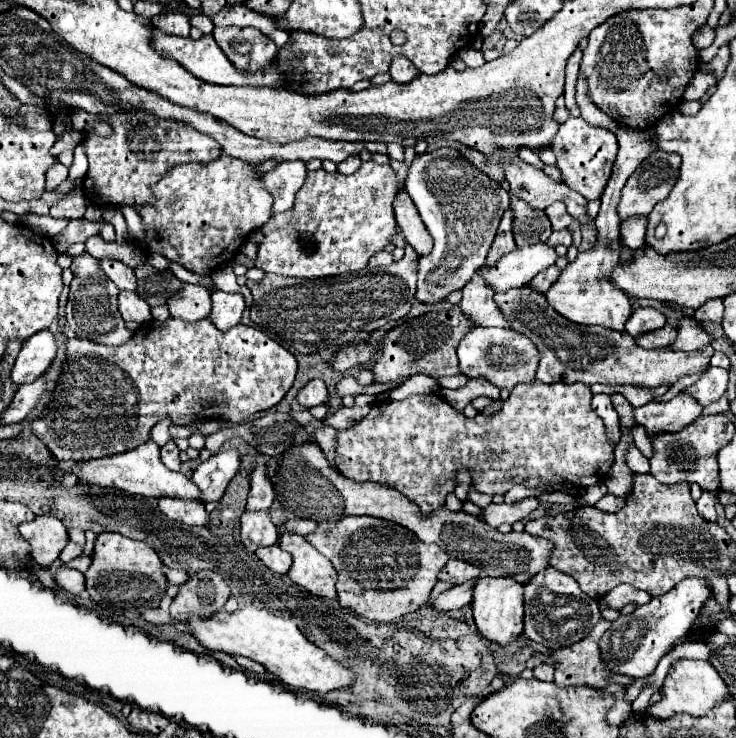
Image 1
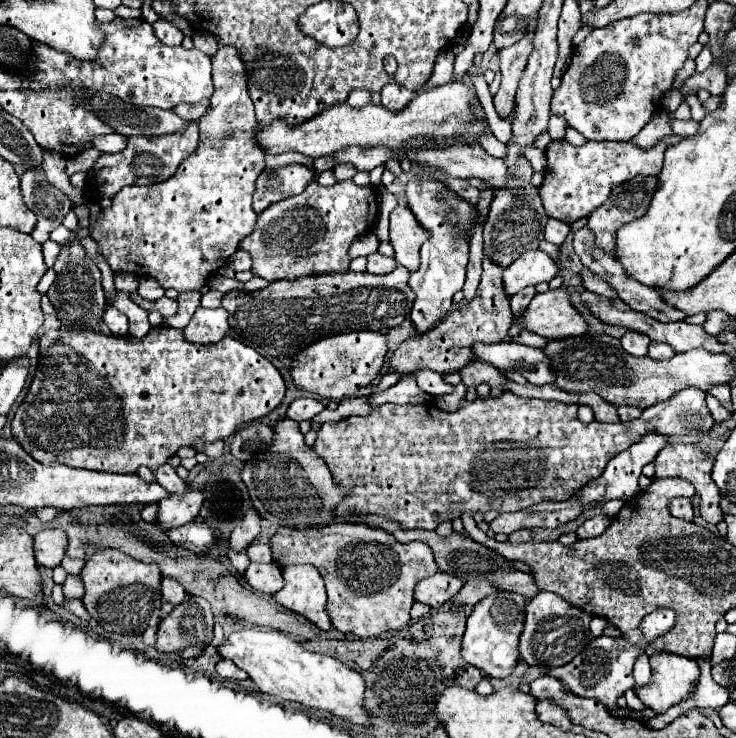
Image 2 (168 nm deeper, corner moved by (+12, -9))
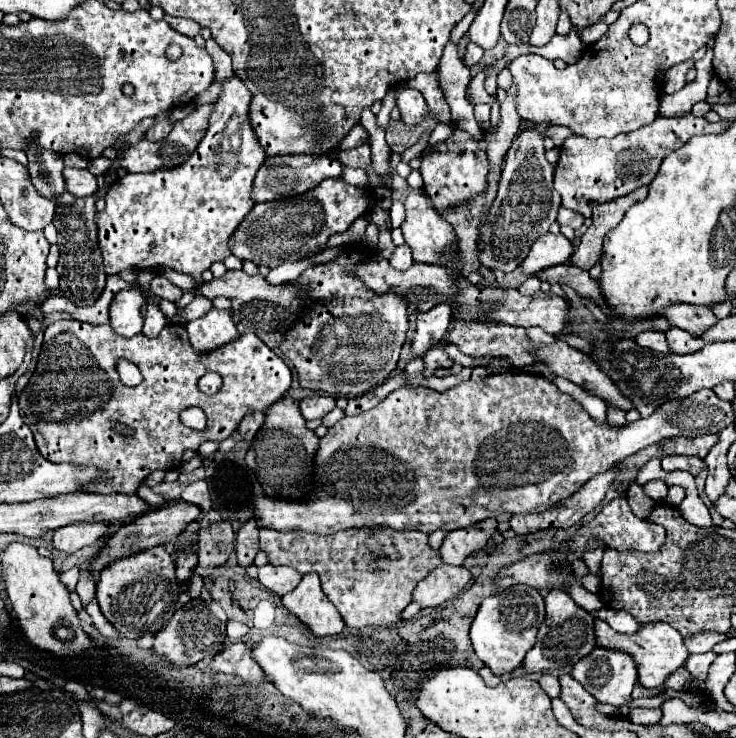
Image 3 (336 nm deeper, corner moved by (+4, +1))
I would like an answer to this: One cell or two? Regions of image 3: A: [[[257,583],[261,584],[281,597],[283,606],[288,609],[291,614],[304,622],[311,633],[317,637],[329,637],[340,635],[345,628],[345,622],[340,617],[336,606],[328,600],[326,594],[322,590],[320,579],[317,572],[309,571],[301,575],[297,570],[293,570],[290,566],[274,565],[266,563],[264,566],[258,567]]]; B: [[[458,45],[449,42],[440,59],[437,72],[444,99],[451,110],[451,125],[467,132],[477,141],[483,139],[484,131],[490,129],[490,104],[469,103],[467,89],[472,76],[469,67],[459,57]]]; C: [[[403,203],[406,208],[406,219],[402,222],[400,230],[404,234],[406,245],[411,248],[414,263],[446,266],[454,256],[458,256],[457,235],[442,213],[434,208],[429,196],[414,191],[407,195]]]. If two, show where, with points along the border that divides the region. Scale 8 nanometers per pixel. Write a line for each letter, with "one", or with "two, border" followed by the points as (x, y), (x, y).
A: two, border (302, 575), (296, 585), (281, 597)
B: two, border (474, 105), (475, 122), (483, 131)
C: one

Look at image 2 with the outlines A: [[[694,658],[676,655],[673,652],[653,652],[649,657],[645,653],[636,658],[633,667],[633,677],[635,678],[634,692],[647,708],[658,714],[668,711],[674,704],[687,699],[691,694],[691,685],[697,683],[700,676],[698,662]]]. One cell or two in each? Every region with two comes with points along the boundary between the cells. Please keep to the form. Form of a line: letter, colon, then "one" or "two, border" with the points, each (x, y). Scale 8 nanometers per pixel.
A: two, border (649, 657), (650, 676), (648, 681), (635, 687)

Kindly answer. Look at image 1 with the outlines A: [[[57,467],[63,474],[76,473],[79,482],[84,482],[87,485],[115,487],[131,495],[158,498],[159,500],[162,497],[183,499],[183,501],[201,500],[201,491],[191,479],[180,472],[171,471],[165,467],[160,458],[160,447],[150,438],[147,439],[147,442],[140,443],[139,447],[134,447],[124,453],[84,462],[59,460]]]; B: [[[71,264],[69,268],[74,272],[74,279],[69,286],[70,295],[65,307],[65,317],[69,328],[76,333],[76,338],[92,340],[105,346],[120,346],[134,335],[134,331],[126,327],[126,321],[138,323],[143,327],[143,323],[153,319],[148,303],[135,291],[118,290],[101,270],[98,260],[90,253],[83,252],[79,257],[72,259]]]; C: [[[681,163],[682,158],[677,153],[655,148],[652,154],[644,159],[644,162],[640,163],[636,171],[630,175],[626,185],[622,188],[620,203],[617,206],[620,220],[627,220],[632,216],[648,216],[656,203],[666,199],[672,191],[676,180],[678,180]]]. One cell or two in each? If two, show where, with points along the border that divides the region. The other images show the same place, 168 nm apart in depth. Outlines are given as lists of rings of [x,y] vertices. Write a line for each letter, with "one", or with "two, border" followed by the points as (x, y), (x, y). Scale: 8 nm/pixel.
A: one
B: two, border (119, 290), (116, 297), (117, 308), (124, 322)
C: one

